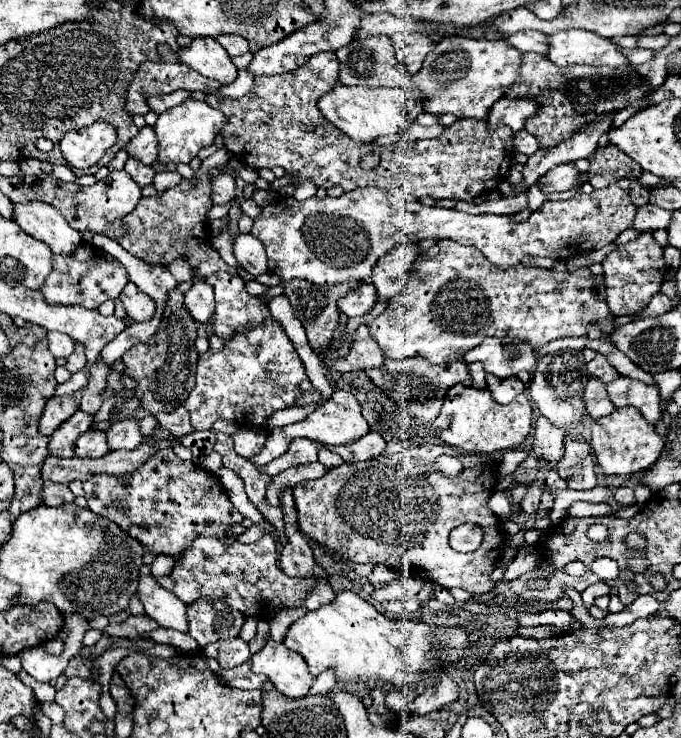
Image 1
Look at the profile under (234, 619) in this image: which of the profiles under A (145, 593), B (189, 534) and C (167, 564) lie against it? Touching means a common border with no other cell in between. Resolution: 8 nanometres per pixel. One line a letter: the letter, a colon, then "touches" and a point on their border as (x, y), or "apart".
A: touches (186, 618)
B: apart
C: apart

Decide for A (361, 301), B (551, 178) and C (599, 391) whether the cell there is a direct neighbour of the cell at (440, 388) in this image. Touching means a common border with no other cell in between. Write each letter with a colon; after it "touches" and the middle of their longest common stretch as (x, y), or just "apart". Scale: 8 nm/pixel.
A: apart
B: apart
C: apart

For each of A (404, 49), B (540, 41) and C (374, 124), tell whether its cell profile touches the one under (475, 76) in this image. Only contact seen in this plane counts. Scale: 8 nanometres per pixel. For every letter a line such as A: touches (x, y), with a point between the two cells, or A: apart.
A: touches (424, 59)
B: touches (514, 46)
C: touches (422, 98)

